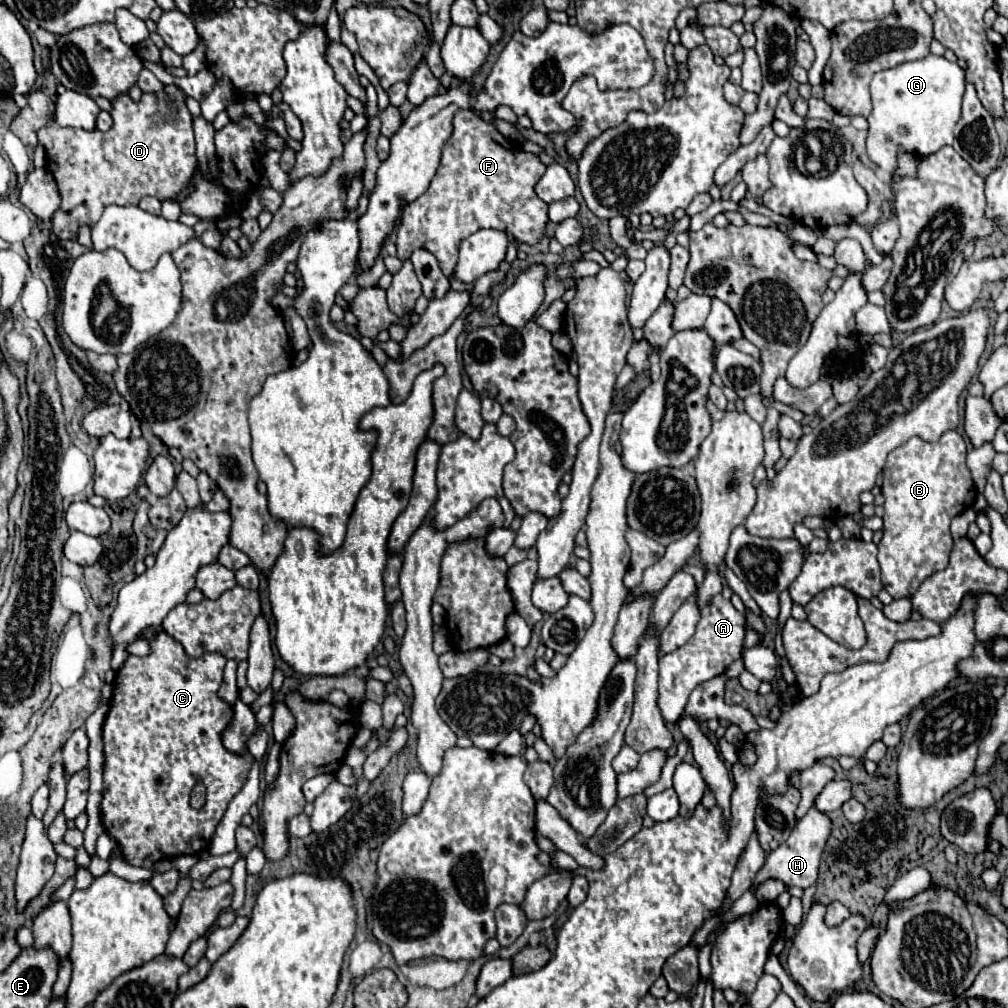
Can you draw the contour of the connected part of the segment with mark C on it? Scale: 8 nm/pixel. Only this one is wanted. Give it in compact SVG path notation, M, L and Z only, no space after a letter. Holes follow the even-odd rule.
M162 631L162 633L158 633L154 637L154 641L150 641L150 653L146 657L130 655L126 659L124 667L116 675L116 681L114 681L114 699L112 699L112 707L110 707L110 713L108 713L106 723L104 723L104 755L106 755L106 765L104 765L104 799L102 799L102 805L100 807L102 807L102 823L104 823L106 831L108 831L108 835L112 839L116 839L116 843L124 849L124 855L126 855L126 859L128 859L130 865L154 867L160 859L172 859L172 857L186 855L186 853L192 853L192 851L196 851L196 855L202 853L202 851L208 851L210 839L214 835L214 829L220 823L222 815L226 813L228 803L232 801L232 797L246 783L246 777L250 773L250 767L252 767L254 757L250 753L246 753L246 755L228 753L224 749L222 741L220 741L222 731L228 727L228 723L232 719L232 707L226 705L218 697L218 687L222 683L224 665L226 665L226 657L224 655L218 655L218 653L210 653L210 655L204 655L200 659L192 659L192 657L184 655L182 645L178 641L174 641L168 633ZM198 779L202 779L204 785L206 785L206 803L204 803L202 809L192 809L188 805L188 799L190 799L190 791L192 791L192 787L196 785Z

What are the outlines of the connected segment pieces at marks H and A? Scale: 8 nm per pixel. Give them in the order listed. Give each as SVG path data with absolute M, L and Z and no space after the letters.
M810 807L808 813L798 821L798 825L792 831L792 835L788 837L788 841L782 843L782 847L768 853L764 867L758 871L758 875L754 879L754 887L762 885L766 879L778 879L786 887L800 887L800 889L806 889L806 887L814 885L816 877L818 877L820 855L822 855L824 845L830 837L830 827L832 827L830 819L822 811Z
M720 593L710 599L710 603L702 609L702 619L694 637L678 647L672 653L660 657L660 711L666 723L676 723L680 719L684 705L688 701L690 691L706 679L712 679L728 669L742 655L742 641L746 635L746 619L740 611L734 609L730 599L724 599Z

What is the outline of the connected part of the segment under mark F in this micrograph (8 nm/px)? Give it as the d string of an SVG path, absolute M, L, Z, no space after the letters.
M460 109L452 119L452 127L454 127L452 135L442 149L440 167L438 167L428 191L404 209L400 227L398 227L398 235L396 235L398 237L396 239L396 247L398 247L396 257L398 259L406 261L412 255L412 251L426 249L438 259L440 269L446 277L450 277L454 273L454 267L458 263L460 241L470 237L472 233L476 233L480 229L502 229L502 231L508 231L518 241L534 245L540 241L544 227L548 223L548 205L542 199L538 199L538 195L534 193L534 185L544 175L546 165L540 163L540 159L534 153L520 151L520 147L516 143L504 139L496 131L494 123L482 121L470 109Z

